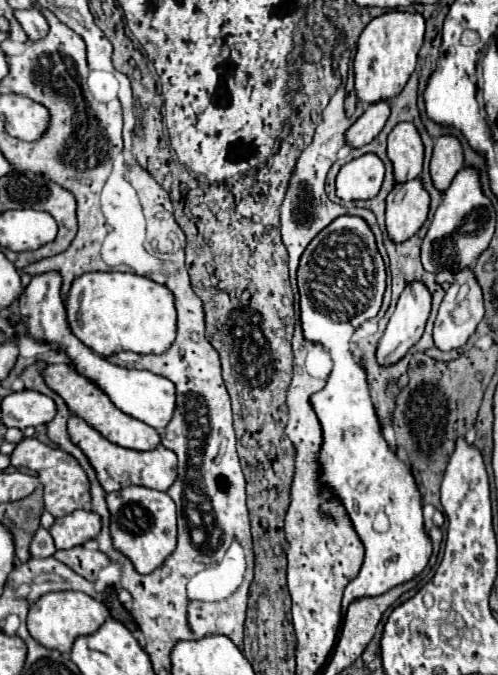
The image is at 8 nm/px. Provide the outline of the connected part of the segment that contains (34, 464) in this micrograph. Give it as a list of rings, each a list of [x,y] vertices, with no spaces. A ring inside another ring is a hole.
[[[23,438],[13,454],[11,454],[11,466],[25,466],[33,472],[37,472],[39,482],[45,486],[45,506],[47,512],[51,512],[55,518],[67,516],[73,510],[89,510],[91,508],[91,486],[89,486],[89,478],[85,474],[85,470],[79,466],[79,462],[75,460],[75,456],[71,456],[69,452],[63,452],[61,448],[51,448],[43,442],[39,442],[37,438]]]

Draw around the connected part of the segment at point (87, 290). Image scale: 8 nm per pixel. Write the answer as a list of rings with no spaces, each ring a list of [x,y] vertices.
[[[87,272],[79,276],[67,296],[67,318],[73,334],[99,356],[121,350],[165,354],[177,332],[173,292],[147,276],[131,272]]]

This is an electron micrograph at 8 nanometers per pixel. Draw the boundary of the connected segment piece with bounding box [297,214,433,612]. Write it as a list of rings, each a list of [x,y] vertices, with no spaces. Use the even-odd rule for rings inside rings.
[[[351,214],[339,216],[339,220],[333,220],[315,240],[311,240],[297,270],[303,334],[307,340],[327,346],[333,358],[333,370],[325,388],[311,396],[311,404],[323,428],[323,446],[319,452],[323,482],[341,496],[365,546],[365,562],[357,578],[353,578],[345,590],[343,612],[355,598],[379,596],[393,586],[415,578],[427,566],[433,550],[433,542],[423,524],[419,486],[413,472],[383,438],[369,396],[367,372],[351,350],[351,336],[355,330],[367,318],[377,316],[381,308],[385,278],[385,262],[377,250],[371,226],[361,216]],[[377,512],[389,516],[391,526],[387,532],[373,530]]]

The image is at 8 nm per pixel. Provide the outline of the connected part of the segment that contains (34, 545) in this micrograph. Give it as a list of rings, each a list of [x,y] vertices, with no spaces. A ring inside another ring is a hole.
[[[39,527],[37,534],[33,536],[33,542],[31,542],[31,556],[33,558],[47,558],[47,556],[53,556],[57,552],[55,544],[53,544],[53,538],[51,534],[43,527]]]

